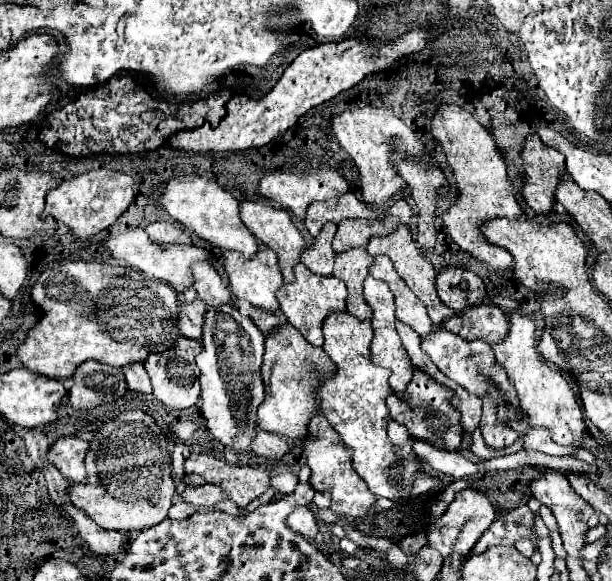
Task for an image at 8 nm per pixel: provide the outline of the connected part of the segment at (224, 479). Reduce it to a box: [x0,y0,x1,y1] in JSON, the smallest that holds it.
[184,453,268,507]

